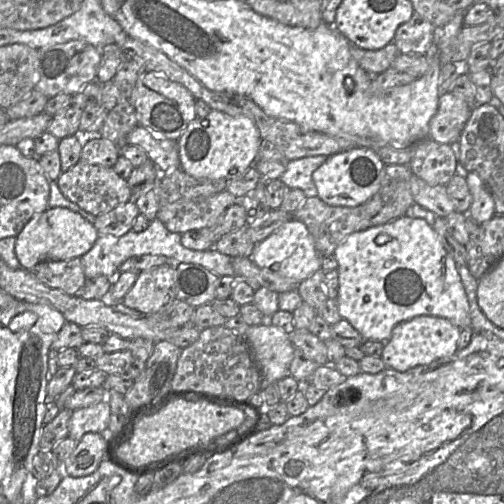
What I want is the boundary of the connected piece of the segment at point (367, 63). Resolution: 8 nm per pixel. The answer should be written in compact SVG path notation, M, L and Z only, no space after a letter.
M350 42L350 52L358 65L371 76L388 70L400 54L393 42L379 50L364 50Z

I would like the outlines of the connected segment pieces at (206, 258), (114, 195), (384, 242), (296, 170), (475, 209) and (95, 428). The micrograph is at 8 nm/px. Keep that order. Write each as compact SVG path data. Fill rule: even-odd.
M153 219L149 227L143 232L130 230L121 237L112 235L99 235L92 249L81 257L84 274L87 279L98 276L106 276L114 279L120 273L120 266L131 257L142 255L162 255L170 259L170 264L176 266L180 263L199 264L209 271L215 273L219 278L222 276L234 276L232 257L220 253L214 247L206 250L191 250L181 243L181 235L169 231L158 219Z
M82 159L68 171L62 172L57 183L67 199L95 217L134 200L127 180L120 177L113 167L93 165Z
M404 215L388 223L351 233L337 246L334 251L334 256L338 262L338 297L336 299L338 313L342 319L348 321L361 335L363 341L371 340L385 344L391 338L392 330L396 325L417 316L443 317L448 319L452 324L458 326L460 329L472 328L468 299L461 282L457 264L443 247L434 228L424 219L412 218Z
M310 156L300 159L285 161L286 169L279 178L290 189L301 189L307 196L316 195L312 173L322 165L329 156Z
M475 172L465 173L465 179L472 195L468 215L478 225L489 221L495 213L495 203L491 192Z
M106 400L77 409L69 421L69 436L79 442L86 433L107 434L109 422L110 405Z

